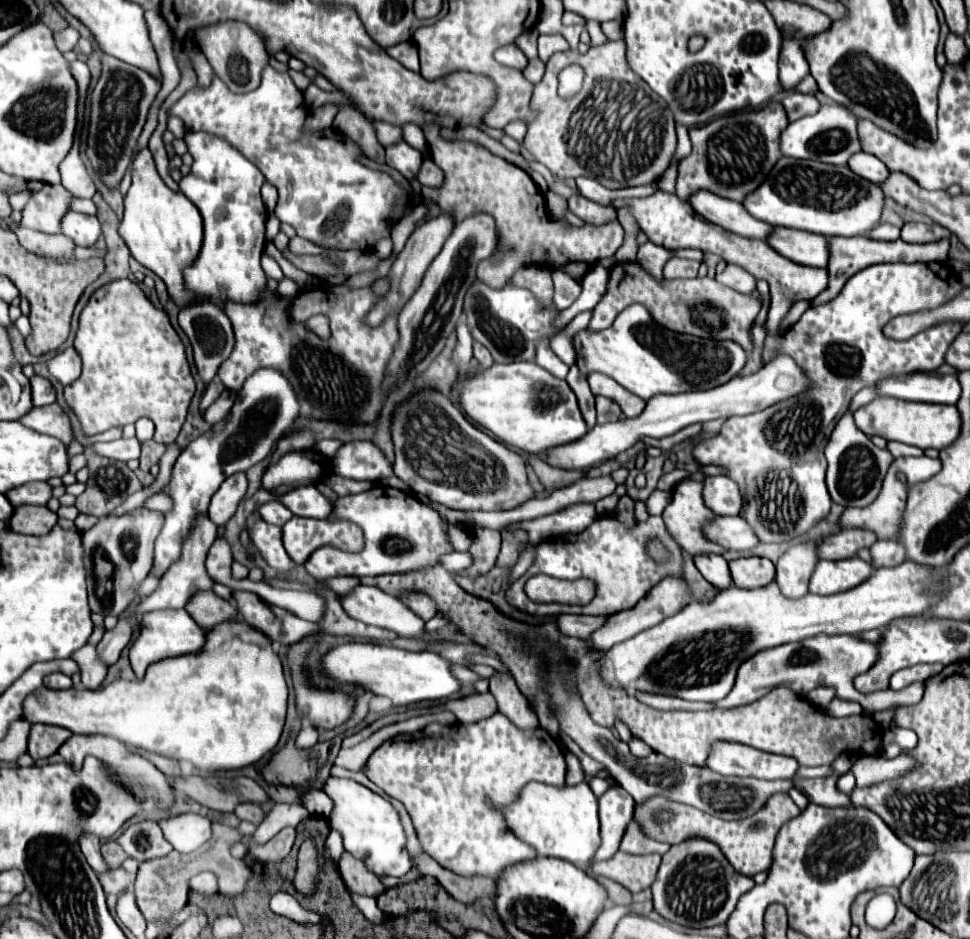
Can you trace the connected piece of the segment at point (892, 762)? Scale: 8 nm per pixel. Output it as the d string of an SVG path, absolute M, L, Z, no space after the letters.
M864 755L850 769L856 777L858 787L866 787L872 783L880 783L886 779L896 779L914 769L917 762L906 755L898 755L894 759L884 759L882 755Z

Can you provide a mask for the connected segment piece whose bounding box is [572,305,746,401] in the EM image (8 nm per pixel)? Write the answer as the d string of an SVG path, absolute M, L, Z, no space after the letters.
M630 305L624 309L616 317L614 325L604 331L578 331L572 345L582 379L586 379L590 373L608 375L644 401L656 393L684 393L724 385L736 377L746 363L746 353L738 343L700 339L694 335L668 331L656 325L642 305Z

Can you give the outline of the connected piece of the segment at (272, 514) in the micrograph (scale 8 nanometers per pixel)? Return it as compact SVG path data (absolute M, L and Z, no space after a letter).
M272 501L272 503L266 503L260 507L260 515L266 523L272 523L272 525L284 525L290 517L294 517L280 501Z

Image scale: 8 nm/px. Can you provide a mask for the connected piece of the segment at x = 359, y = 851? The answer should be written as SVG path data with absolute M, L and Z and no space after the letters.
M328 777L322 791L332 799L334 807L328 817L328 823L332 829L336 829L344 839L344 849L352 853L358 861L366 865L368 871L372 871L378 877L402 877L410 869L410 857L406 849L406 837L404 829L400 825L396 809L380 795L372 793L364 785L352 781L352 779L340 779L340 777Z

